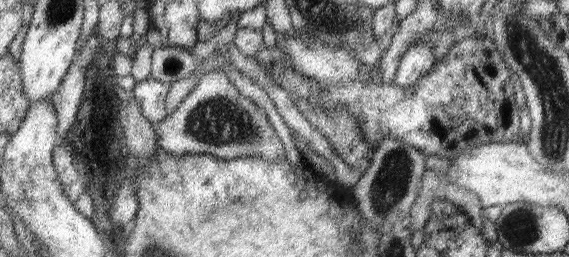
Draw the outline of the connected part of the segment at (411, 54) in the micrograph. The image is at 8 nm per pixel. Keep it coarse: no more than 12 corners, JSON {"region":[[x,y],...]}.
{"region":[[432,44],[414,45],[394,82],[414,86],[437,63]]}

